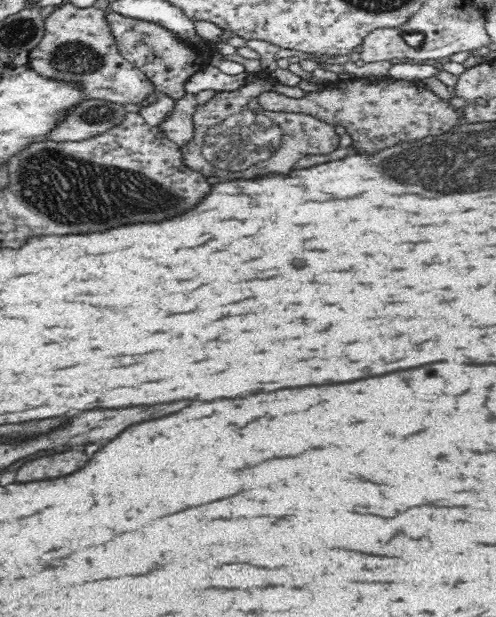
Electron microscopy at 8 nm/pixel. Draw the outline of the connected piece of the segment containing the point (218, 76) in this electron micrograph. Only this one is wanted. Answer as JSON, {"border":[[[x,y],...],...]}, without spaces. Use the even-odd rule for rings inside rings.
{"border":[[[210,64],[199,70],[189,79],[186,88],[188,94],[196,94],[200,90],[212,89],[214,92],[232,92],[244,86],[248,79],[256,73],[242,72],[242,74],[229,75],[222,72],[216,65]]]}

